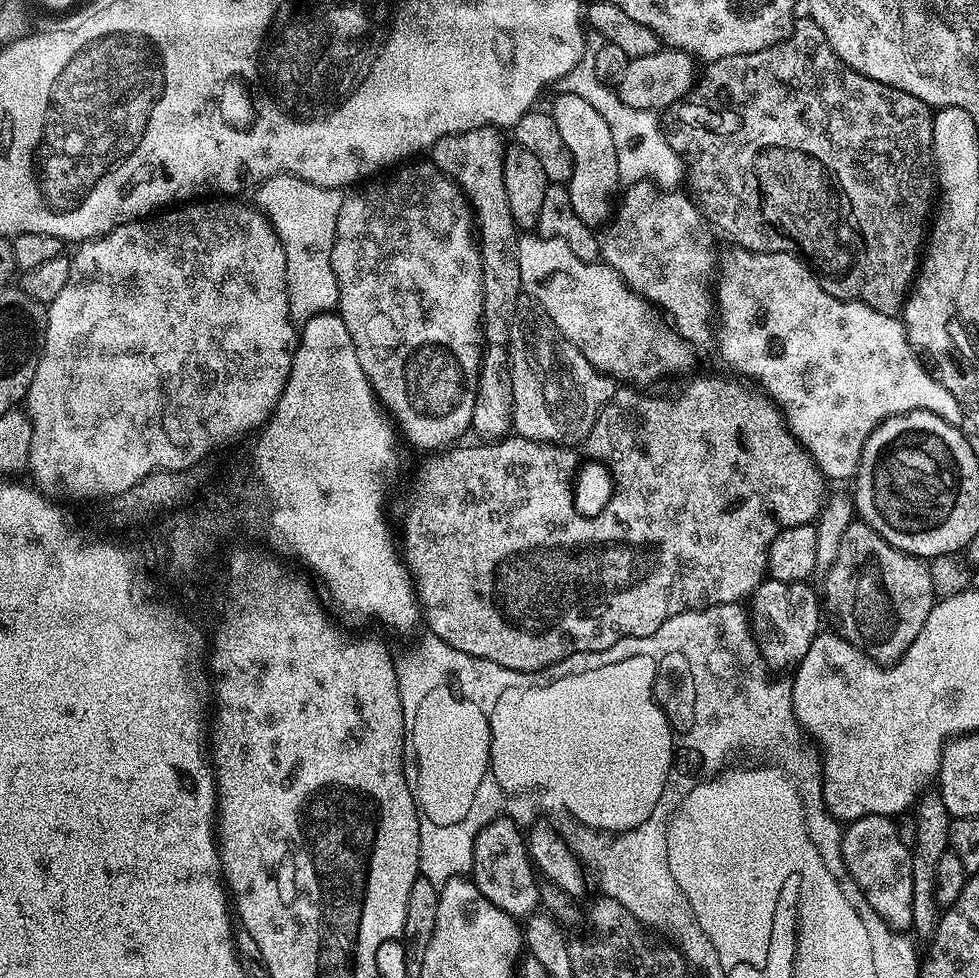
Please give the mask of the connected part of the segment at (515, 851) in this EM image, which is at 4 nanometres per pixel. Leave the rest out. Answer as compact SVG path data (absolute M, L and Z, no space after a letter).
M503 814L476 835L470 879L486 899L498 906L498 910L511 916L527 918L540 904L540 884L532 857L528 855L525 833L521 825Z

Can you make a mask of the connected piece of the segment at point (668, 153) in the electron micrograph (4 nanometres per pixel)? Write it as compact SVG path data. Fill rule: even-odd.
M586 54L576 64L576 69L566 76L567 87L579 94L598 110L606 120L614 138L614 150L617 151L618 174L625 185L631 186L641 182L655 185L662 192L674 192L681 187L686 176L686 169L679 151L668 145L669 137L665 129L656 121L656 112L647 112L626 106L619 95L609 85L603 83L594 74L594 55Z

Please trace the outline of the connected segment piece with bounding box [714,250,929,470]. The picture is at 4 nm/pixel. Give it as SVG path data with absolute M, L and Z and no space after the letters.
M743 250L737 251L736 261L733 264L728 264L724 268L724 273L720 276L720 285L717 288L714 288L714 304L718 309L718 318L720 314L720 329L715 329L714 332L714 340L716 336L716 340L720 343L720 356L725 360L726 363L729 364L730 367L733 368L736 372L741 372L744 376L749 376L750 379L753 380L751 383L753 385L760 384L759 391L763 393L764 396L768 398L779 409L780 415L783 416L785 424L788 426L788 431L791 432L794 439L800 443L800 447L804 449L805 452L811 456L812 461L816 463L816 467L821 470L827 470L828 467L836 468L840 464L839 456L849 456L852 459L852 462L859 461L860 455L862 454L862 450L864 449L864 444L870 438L870 434L874 429L877 428L878 425L882 423L884 420L890 419L892 416L900 416L904 412L923 412L925 409L929 407L928 404L928 396L924 393L924 376L926 380L926 368L923 363L915 362L916 364L900 364L900 351L905 351L906 348L906 340L902 332L902 324L896 316L887 316L886 314L882 314L878 310L874 310L870 306L866 306L865 304L861 304L858 300L839 300L838 298L834 298L830 294L826 294L826 290L818 283L816 280L816 275L810 271L797 256L791 256L790 254L786 254L785 252L746 252Z

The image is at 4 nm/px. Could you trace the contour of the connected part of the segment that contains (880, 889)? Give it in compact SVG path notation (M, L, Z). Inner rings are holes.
M863 816L851 821L840 837L840 856L866 902L893 932L907 933L914 918L912 853L898 838L895 823L887 816Z

